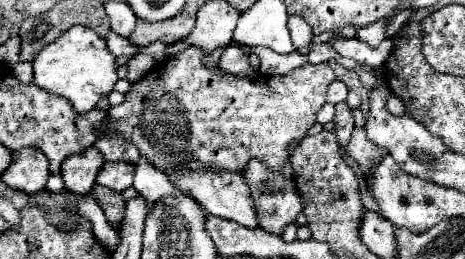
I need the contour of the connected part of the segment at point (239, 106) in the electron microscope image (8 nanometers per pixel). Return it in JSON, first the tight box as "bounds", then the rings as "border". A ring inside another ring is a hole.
{"bounds":[101,46,335,172],"border":[[[187,46],[177,56],[159,62],[147,76],[131,84],[123,104],[107,110],[109,122],[101,126],[101,132],[121,132],[139,148],[141,156],[145,156],[155,168],[167,172],[207,168],[243,172],[251,158],[259,158],[279,172],[287,164],[289,144],[307,136],[307,130],[315,124],[315,112],[325,104],[325,90],[335,80],[335,72],[327,62],[307,62],[285,76],[257,76],[253,80],[223,76],[219,66],[207,68],[205,58],[207,54],[201,48]]]}

